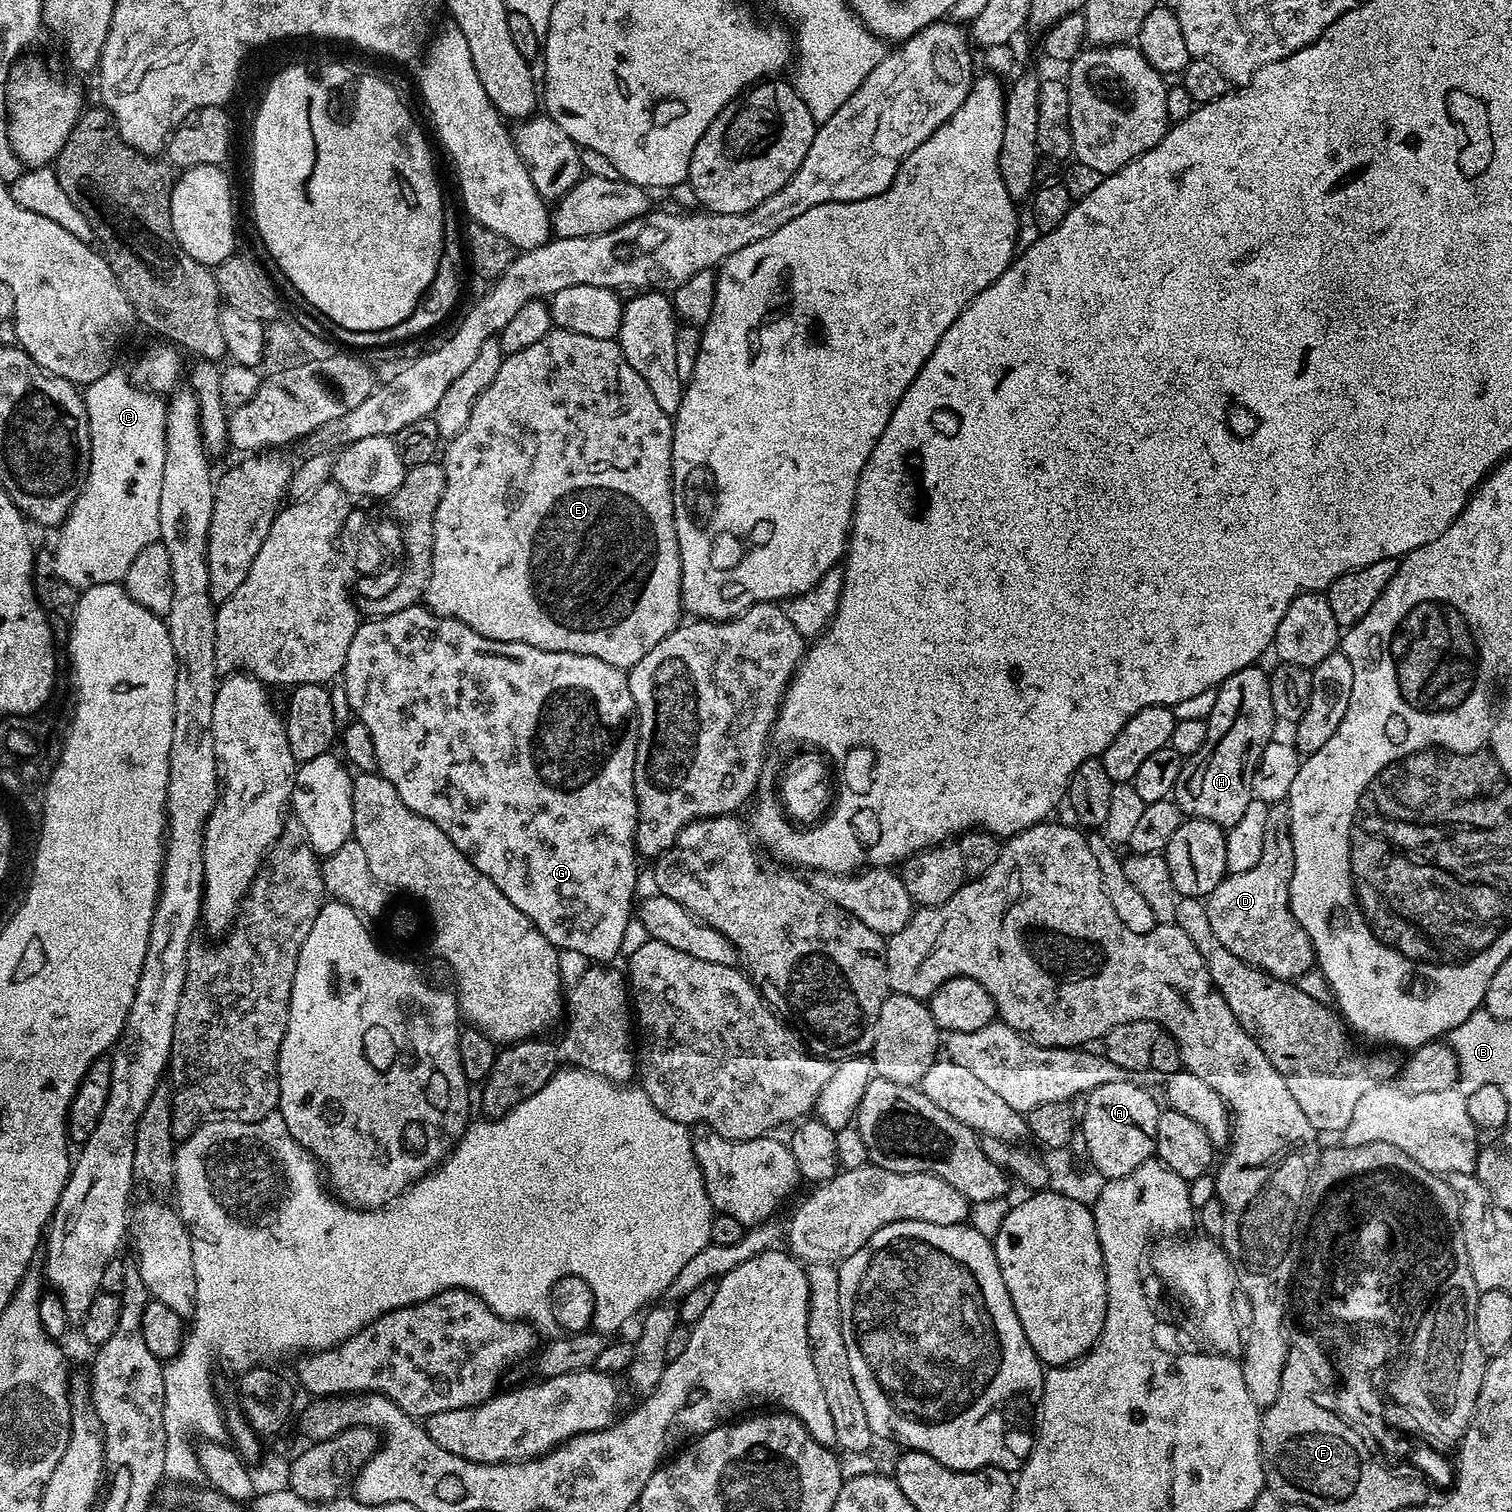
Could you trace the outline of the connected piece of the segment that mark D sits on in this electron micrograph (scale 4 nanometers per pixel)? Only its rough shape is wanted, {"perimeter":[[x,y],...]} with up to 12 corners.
{"perimeter":[[1288,805],[1266,814],[1262,858],[1204,900],[1218,942],[1295,982],[1314,967],[1294,918]]}

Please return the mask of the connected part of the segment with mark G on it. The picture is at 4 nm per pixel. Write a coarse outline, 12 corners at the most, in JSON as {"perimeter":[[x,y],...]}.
{"perimeter":[[368,618],[376,772],[560,952],[634,916],[625,669]]}

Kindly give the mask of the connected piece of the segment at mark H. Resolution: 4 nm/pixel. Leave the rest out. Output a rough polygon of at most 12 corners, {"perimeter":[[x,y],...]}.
{"perimeter":[[1268,672],[1216,689],[1171,799],[1227,830],[1278,727]]}

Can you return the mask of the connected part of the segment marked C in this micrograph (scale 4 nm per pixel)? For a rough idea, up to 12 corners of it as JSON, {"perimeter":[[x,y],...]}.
{"perimeter":[[124,372],[82,392],[88,477],[59,529],[70,586],[160,539],[166,404]]}

